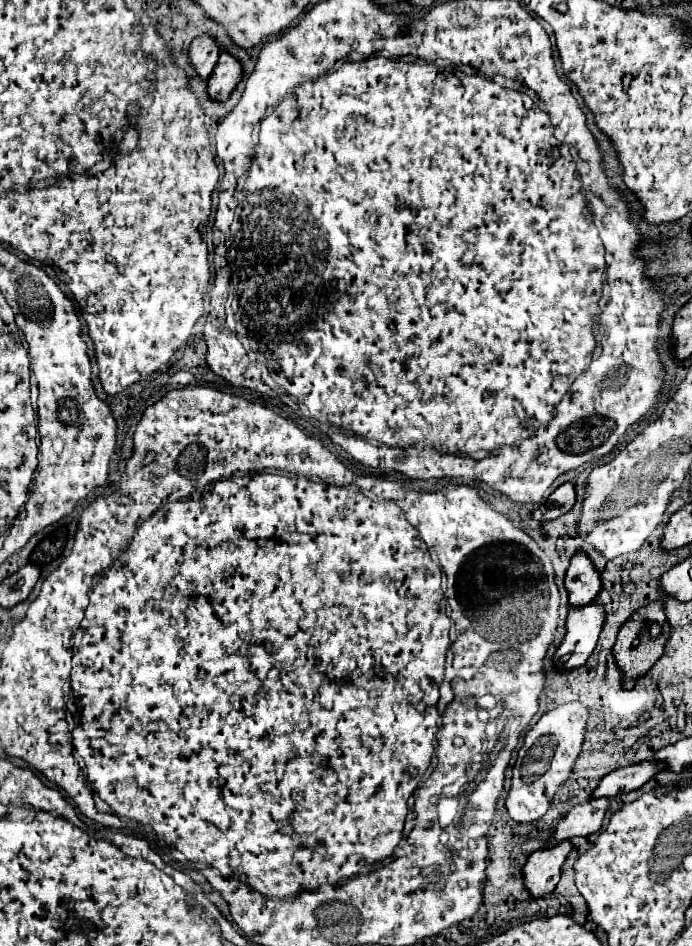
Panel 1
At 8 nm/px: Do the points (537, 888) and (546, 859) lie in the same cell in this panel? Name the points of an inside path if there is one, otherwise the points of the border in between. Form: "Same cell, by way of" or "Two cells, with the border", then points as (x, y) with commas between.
Same cell, by way of (538, 874)

